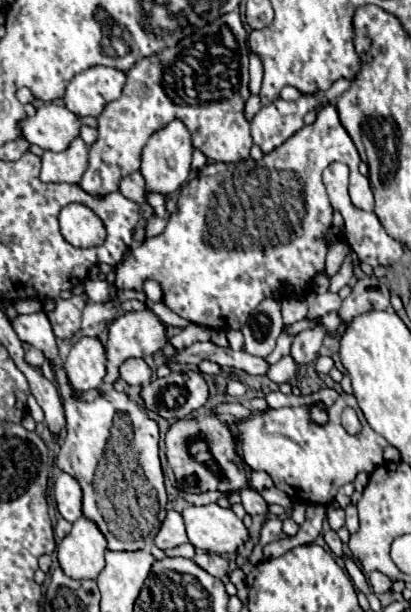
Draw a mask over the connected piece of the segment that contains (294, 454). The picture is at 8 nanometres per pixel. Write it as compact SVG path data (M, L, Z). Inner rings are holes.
M339 393L339 399L329 409L329 419L317 425L309 417L307 405L267 409L265 413L253 413L253 419L233 425L233 435L239 441L243 461L251 469L261 469L271 475L277 489L285 491L293 501L303 503L331 503L335 493L345 483L351 483L359 471L373 473L383 461L383 449L389 446L383 436L369 427L367 419L357 407L357 401L349 393ZM343 407L355 409L363 431L361 435L349 435L341 425Z

